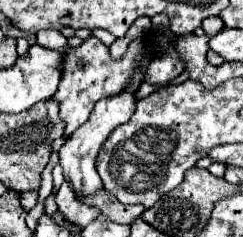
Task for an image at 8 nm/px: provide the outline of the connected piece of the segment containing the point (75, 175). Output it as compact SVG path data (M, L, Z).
M136 71L134 75L134 85L128 87L124 93L116 95L116 97L108 97L108 99L100 99L100 103L96 103L94 111L90 113L88 121L78 127L68 139L66 143L62 145L62 149L58 151L58 157L60 157L60 165L62 165L62 171L64 171L64 179L70 181L72 185L72 191L76 195L76 199L82 199L82 197L88 197L96 191L102 189L102 179L96 171L96 157L98 157L98 151L102 147L102 143L108 139L108 135L122 123L126 123L130 117L132 117L132 111L136 107L136 99L134 99L134 91L138 89L138 85L142 83L144 79L144 73L142 71Z

